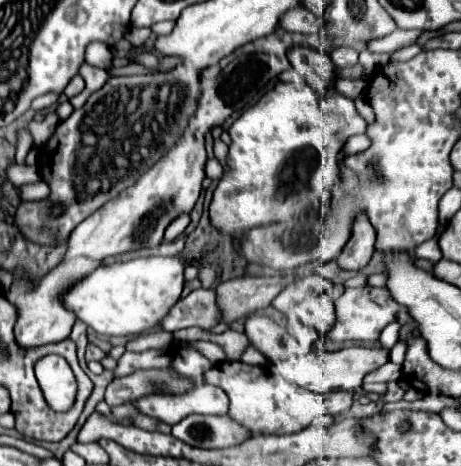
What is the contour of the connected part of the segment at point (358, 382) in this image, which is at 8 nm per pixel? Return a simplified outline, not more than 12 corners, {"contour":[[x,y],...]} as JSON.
{"contour":[[350,346],[274,362],[290,382],[326,394],[362,386],[386,350]]}

